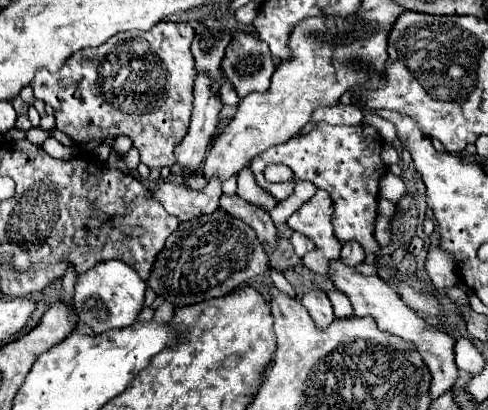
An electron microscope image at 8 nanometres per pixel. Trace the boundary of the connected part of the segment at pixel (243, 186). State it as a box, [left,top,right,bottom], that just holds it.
[238,168,276,210]

